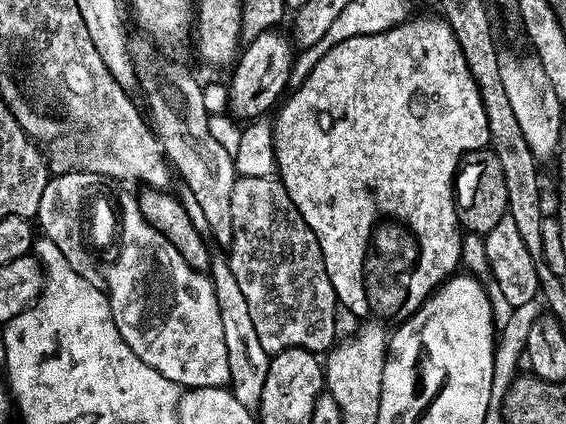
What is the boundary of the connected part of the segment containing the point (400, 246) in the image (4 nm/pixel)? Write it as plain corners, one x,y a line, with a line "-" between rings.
418,16
415,20
407,18
401,24
396,24
380,34
364,34
332,46
332,50
328,50
328,54
324,54
324,58
316,62
316,66
304,77
302,83
293,89
294,93
291,91
281,101
277,109
278,117
272,120
274,157
278,163
277,175
288,190
296,210
300,210
304,222
314,232
318,242
324,242
326,248
340,248
340,244
342,248
360,248
360,244
365,246
364,278
369,284
369,293
374,296
382,293
383,300
388,302
386,304
378,300
371,301
370,316
384,322
407,320
411,312
415,312
442,283
459,271
463,233
460,231
458,215
454,209
454,173
458,171
463,156
485,148
490,143
488,118
480,90
469,73
468,63
457,44
456,35
446,20
434,16

